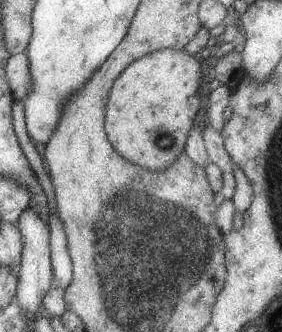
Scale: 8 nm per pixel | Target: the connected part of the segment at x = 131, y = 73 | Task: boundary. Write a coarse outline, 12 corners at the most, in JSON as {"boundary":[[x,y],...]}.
{"boundary":[[166,48],[112,82],[111,148],[163,171],[183,152],[204,59]]}

